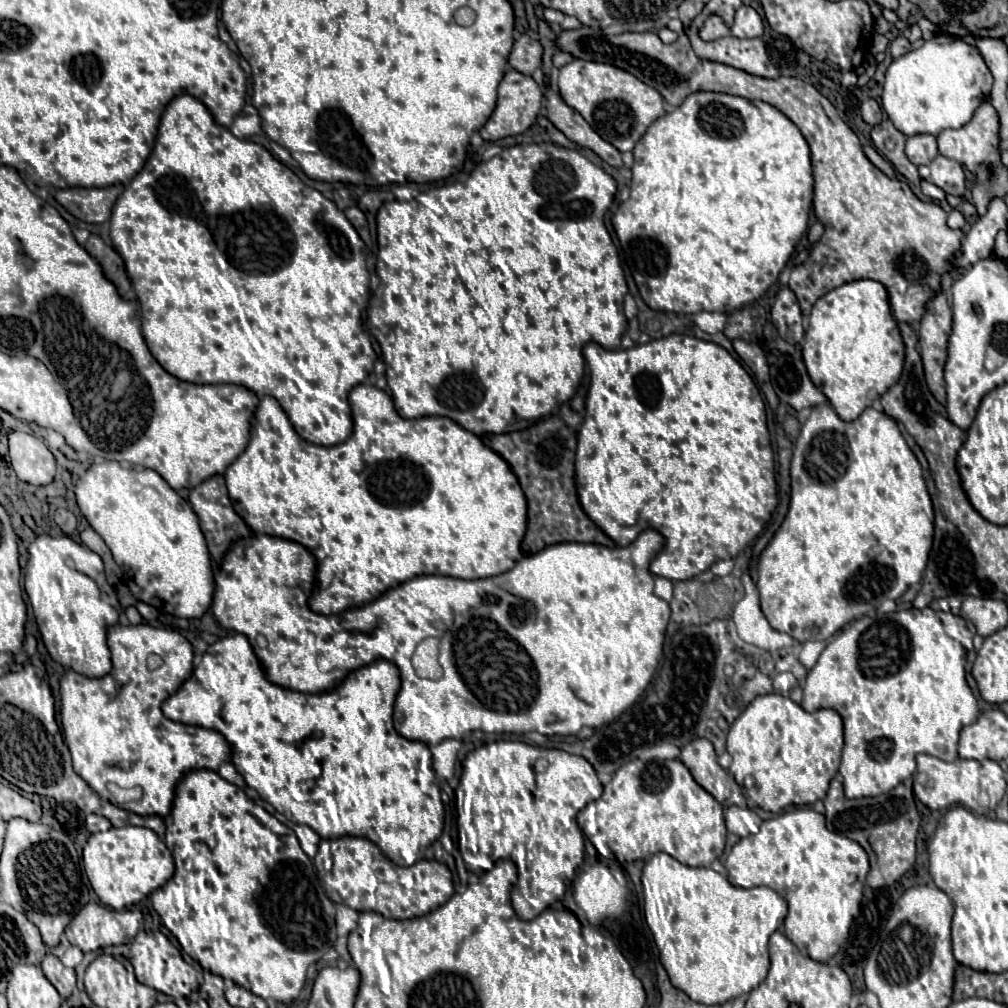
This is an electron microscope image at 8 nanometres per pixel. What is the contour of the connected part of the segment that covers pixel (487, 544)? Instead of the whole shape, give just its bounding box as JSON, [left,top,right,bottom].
[224,384,528,614]

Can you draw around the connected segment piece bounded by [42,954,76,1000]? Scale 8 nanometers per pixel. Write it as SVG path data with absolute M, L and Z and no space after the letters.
M46 954L46 958L42 960L42 970L64 1000L72 996L76 988L76 974L72 968L66 968L54 954Z

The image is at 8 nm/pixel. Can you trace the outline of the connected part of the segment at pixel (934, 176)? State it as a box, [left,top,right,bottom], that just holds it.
[920,154,966,196]

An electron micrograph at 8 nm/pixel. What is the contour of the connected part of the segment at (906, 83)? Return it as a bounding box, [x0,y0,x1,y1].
[882,34,992,136]

